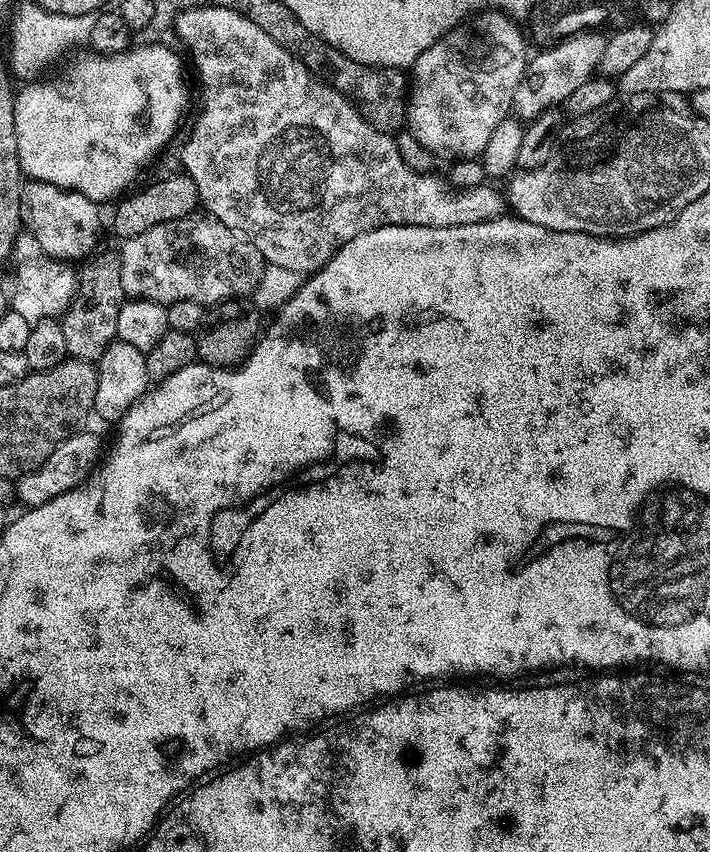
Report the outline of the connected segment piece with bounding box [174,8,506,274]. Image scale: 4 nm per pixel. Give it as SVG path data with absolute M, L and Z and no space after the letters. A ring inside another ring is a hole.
M188 8L186 11L179 13L174 21L174 32L177 32L182 39L188 43L188 48L192 51L192 60L196 63L196 72L200 75L200 88L204 91L204 105L200 108L200 117L196 120L196 125L192 128L192 133L188 136L188 141L184 144L184 168L183 171L194 182L194 186L200 195L200 204L205 213L211 214L220 220L226 227L235 232L239 232L245 240L248 240L264 255L265 261L274 266L284 266L289 270L296 270L305 274L311 274L320 271L324 264L331 258L331 256L340 249L346 242L350 242L350 238L354 238L363 232L369 232L375 228L382 226L430 226L437 228L438 226L470 226L478 222L486 222L487 220L498 220L506 212L506 200L496 188L491 188L488 182L480 185L474 185L472 188L462 188L453 190L443 179L439 180L439 175L433 174L427 176L426 174L418 174L414 170L410 170L410 166L406 166L406 162L402 162L402 154L398 154L398 146L396 145L396 136L387 132L379 132L374 125L366 118L362 118L362 114L354 107L353 104L345 98L338 90L334 90L330 85L325 84L323 80L317 80L313 76L311 70L303 64L300 59L294 54L290 54L290 50L286 50L278 42L274 42L274 38L270 38L270 34L266 34L266 30L262 30L262 26L258 26L250 18L246 18L240 12L235 12L233 8Z

